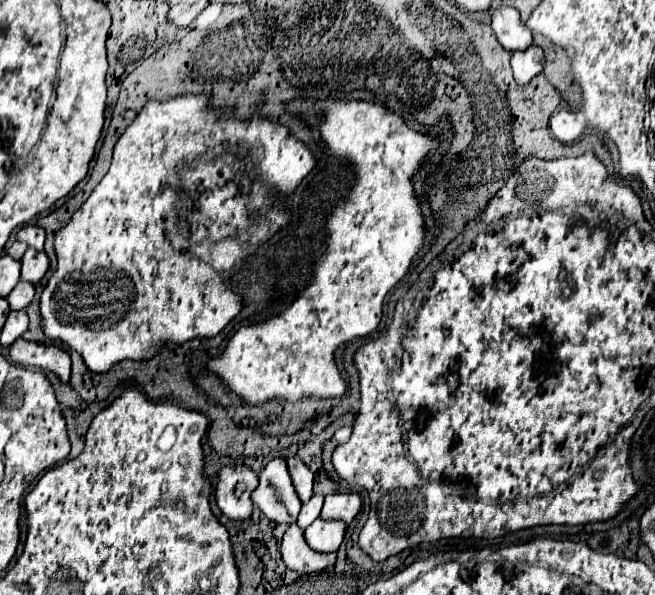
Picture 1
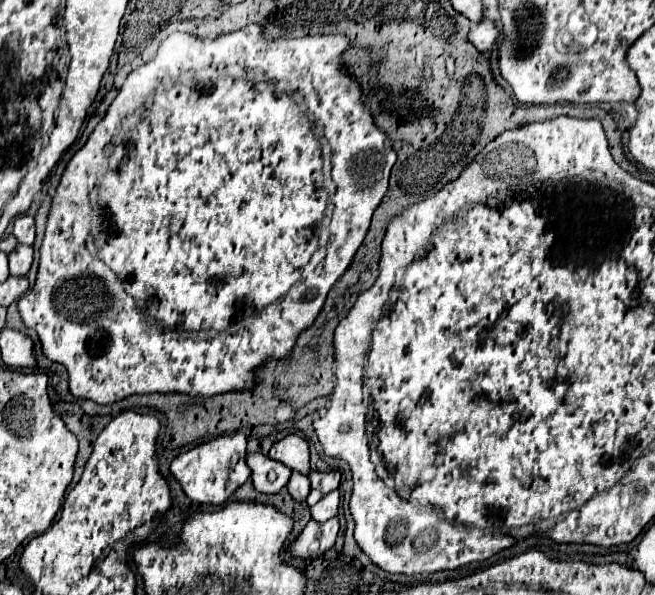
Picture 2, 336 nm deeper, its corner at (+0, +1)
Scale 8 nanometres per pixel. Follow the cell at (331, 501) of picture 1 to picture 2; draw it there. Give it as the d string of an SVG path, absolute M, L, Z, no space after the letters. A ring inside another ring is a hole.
M311 470L309 482L311 482L311 492L307 496L307 504L315 506L317 500L321 500L325 494L329 494L339 486L339 470L329 470L329 472Z

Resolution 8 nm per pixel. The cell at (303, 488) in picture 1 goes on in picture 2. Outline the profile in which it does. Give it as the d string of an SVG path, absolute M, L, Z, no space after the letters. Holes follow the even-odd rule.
M297 434L285 436L279 442L275 442L273 448L269 450L269 456L289 466L291 470L309 474L309 448L307 448L307 442Z

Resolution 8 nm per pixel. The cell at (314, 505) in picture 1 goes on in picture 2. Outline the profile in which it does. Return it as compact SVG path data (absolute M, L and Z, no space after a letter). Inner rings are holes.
M293 472L291 478L289 478L289 482L287 482L287 490L289 490L289 494L291 494L295 500L305 500L307 494L309 494L309 490L311 490L309 478L307 478L305 474Z

